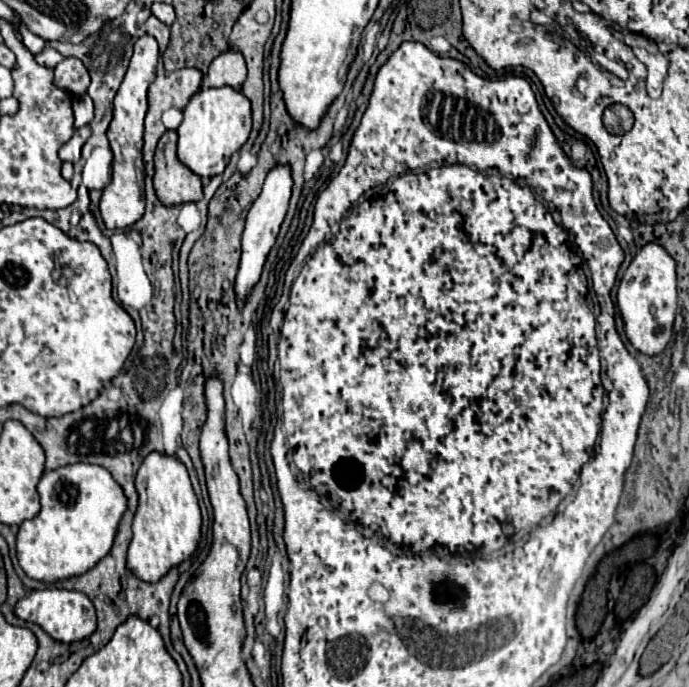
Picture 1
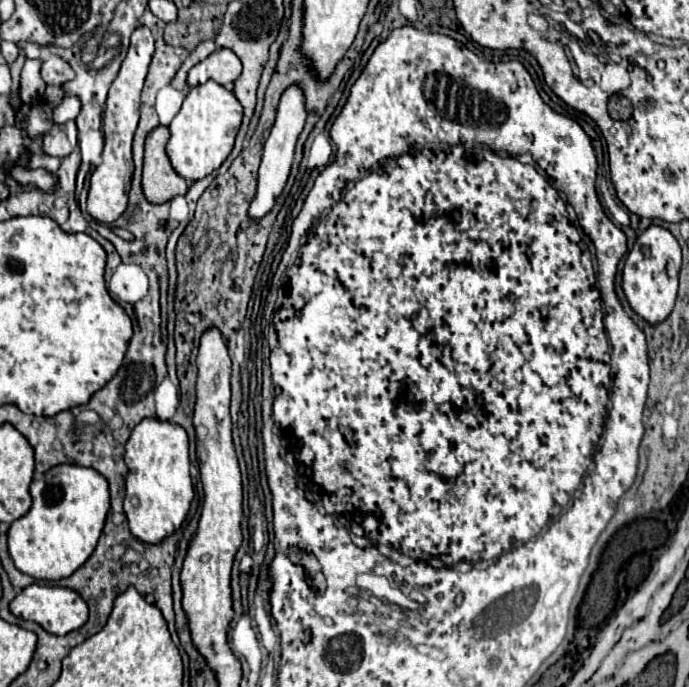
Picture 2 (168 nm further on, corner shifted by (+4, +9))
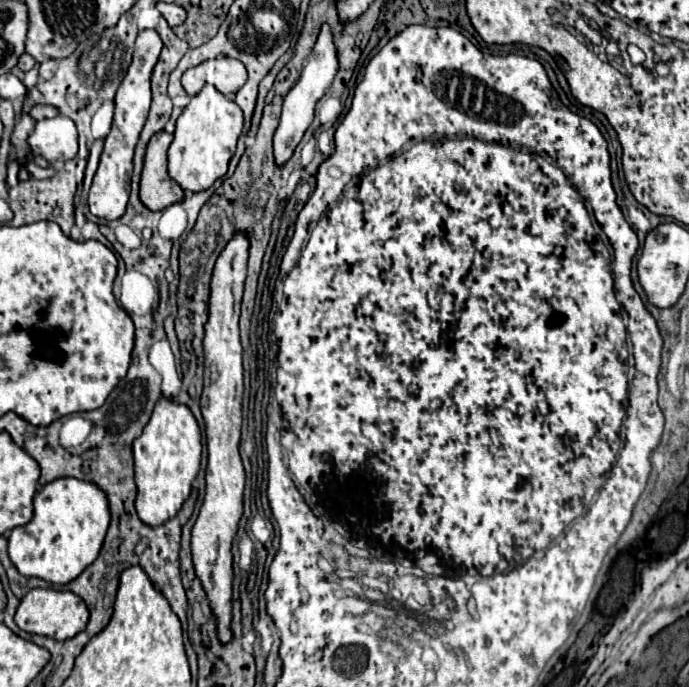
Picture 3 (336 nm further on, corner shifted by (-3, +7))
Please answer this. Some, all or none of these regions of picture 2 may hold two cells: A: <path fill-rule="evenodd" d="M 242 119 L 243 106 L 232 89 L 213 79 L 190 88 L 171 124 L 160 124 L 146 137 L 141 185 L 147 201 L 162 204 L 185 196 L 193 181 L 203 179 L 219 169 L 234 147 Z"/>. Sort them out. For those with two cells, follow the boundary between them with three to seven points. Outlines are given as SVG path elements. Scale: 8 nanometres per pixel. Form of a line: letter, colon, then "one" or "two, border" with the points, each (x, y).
A: two, border (168, 126), (169, 137), (165, 146), (166, 155), (170, 164), (189, 184)

